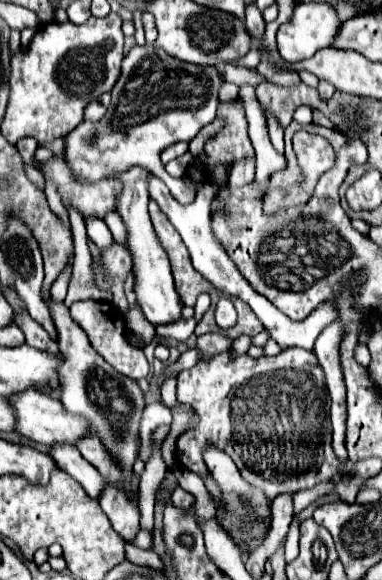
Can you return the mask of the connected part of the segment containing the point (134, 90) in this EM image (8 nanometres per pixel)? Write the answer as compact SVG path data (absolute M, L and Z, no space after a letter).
M150 44L134 46L122 60L122 74L114 84L112 102L106 116L96 124L88 124L88 130L80 130L78 126L66 136L66 160L70 162L72 170L84 180L102 180L110 178L116 172L128 170L130 166L142 166L160 180L164 180L170 194L180 204L190 204L194 202L196 192L192 190L192 186L186 186L182 178L172 178L164 170L160 162L160 152L176 142L190 142L204 124L210 124L216 118L218 90L222 88L222 84L224 80L216 66L194 66L190 62L178 62L176 58L170 58L170 54L166 54L164 50L158 50Z

